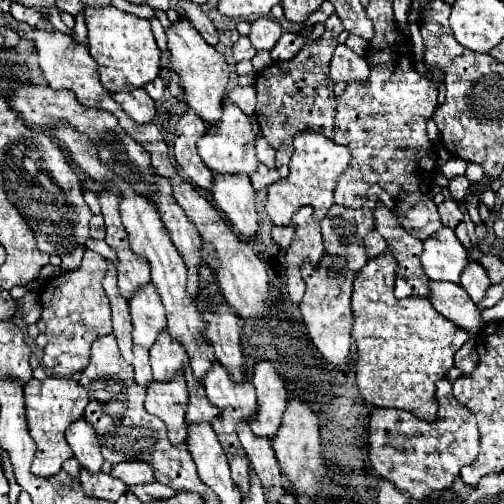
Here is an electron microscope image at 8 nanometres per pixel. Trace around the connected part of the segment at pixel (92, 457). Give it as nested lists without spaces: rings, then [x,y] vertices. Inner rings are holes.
[[[84,419],[74,421],[74,425],[70,425],[70,429],[66,429],[66,441],[72,447],[78,463],[88,473],[96,475],[102,471],[104,457],[100,453],[100,445],[98,445],[98,439],[96,439],[92,425],[88,425]]]

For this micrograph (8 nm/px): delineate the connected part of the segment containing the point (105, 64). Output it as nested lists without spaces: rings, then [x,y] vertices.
[[[112,5],[108,7],[86,7],[84,9],[88,27],[88,49],[100,65],[102,85],[112,91],[132,91],[154,81],[160,73],[160,49],[154,41],[150,21],[136,17],[132,13],[120,11]]]

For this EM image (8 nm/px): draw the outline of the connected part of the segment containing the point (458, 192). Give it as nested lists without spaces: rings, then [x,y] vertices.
[[[462,175],[462,177],[454,177],[454,179],[450,181],[450,185],[448,185],[448,189],[450,189],[450,193],[452,193],[454,199],[464,199],[470,187],[472,187],[472,183],[470,183],[464,175]]]

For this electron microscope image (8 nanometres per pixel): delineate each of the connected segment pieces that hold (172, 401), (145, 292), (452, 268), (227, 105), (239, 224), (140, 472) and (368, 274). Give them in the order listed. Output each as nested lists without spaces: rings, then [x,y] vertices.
[[[166,381],[150,385],[146,393],[146,411],[160,417],[168,427],[168,439],[172,445],[180,445],[188,437],[186,429],[188,389],[186,381]]]
[[[146,285],[146,289],[142,289],[134,301],[130,301],[130,317],[134,323],[134,345],[150,349],[156,337],[166,329],[164,305],[154,285]]]
[[[442,227],[424,241],[422,267],[428,279],[458,283],[468,265],[468,251],[452,229]]]
[[[224,99],[222,121],[214,129],[208,129],[206,135],[198,141],[198,155],[218,175],[226,175],[226,173],[230,173],[230,175],[234,175],[234,173],[252,175],[258,169],[254,147],[256,147],[256,135],[250,127],[250,119],[234,103]]]
[[[216,177],[212,197],[216,207],[224,211],[232,229],[242,241],[254,241],[258,235],[258,211],[256,193],[250,177]]]
[[[126,461],[118,463],[112,469],[112,475],[122,479],[128,487],[132,485],[144,485],[144,483],[156,483],[154,469],[146,461]]]
[[[384,253],[382,257],[370,259],[364,269],[354,279],[354,293],[352,293],[352,337],[358,347],[358,371],[356,371],[356,383],[360,389],[360,395],[376,405],[376,407],[396,407],[406,409],[412,415],[416,415],[422,421],[432,423],[436,417],[436,381],[444,379],[448,369],[454,367],[454,353],[468,341],[466,331],[458,329],[452,321],[448,321],[444,315],[436,313],[432,303],[424,297],[418,299],[396,299],[394,297],[394,281],[396,281],[398,263],[390,253]]]

